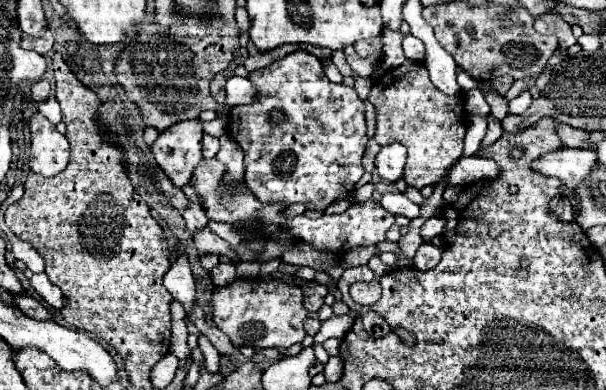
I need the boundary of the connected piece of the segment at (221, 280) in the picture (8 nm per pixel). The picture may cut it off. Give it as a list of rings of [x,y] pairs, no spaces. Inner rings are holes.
[[[218,264],[212,272],[210,272],[212,280],[216,286],[224,286],[230,284],[236,278],[236,266],[234,264]]]

